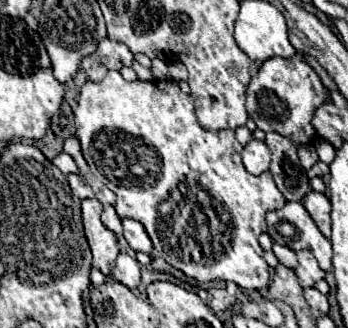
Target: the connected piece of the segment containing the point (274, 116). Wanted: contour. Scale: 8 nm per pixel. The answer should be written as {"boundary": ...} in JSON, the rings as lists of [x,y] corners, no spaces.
{"boundary":[[[296,53],[290,59],[284,59],[284,57],[266,59],[260,65],[258,73],[250,79],[250,85],[246,91],[246,109],[248,109],[248,115],[256,121],[258,129],[276,131],[284,137],[294,139],[296,143],[310,145],[316,137],[312,127],[312,117],[314,117],[314,111],[324,103],[324,99],[326,99],[326,93],[320,77],[304,61],[304,55]]]}

